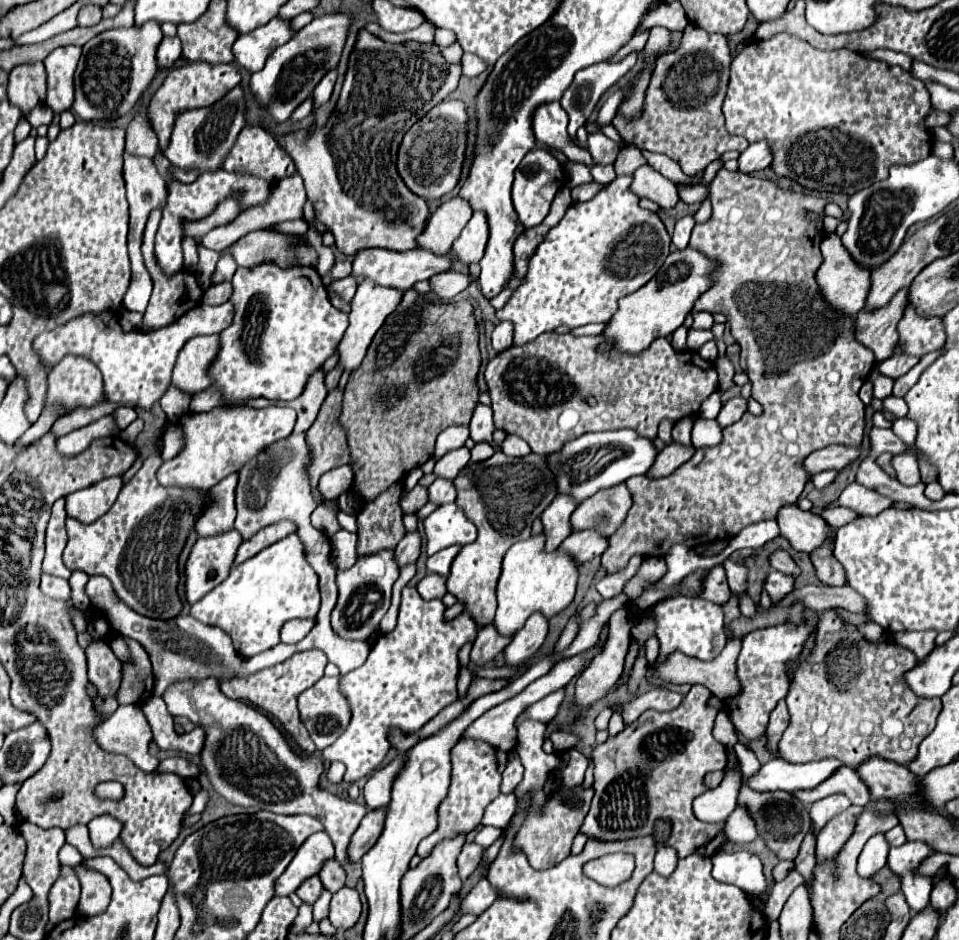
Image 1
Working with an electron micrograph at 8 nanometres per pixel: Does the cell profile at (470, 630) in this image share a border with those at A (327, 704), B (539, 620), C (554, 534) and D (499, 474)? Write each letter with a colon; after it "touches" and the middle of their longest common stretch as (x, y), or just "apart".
A: touches (350, 718)
B: apart
C: apart
D: touches (472, 619)

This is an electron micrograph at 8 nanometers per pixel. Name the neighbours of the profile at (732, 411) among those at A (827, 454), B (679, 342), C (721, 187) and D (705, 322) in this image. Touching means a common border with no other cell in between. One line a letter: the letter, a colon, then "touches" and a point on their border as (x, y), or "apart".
A: apart
B: apart
C: touches (735, 422)
D: apart

